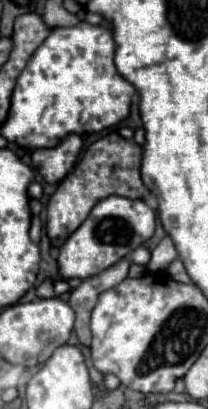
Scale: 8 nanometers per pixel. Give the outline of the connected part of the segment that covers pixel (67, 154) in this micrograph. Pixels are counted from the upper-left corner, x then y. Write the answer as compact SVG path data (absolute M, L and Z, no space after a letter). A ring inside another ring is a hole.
M71 133L55 147L35 149L31 155L33 167L43 175L47 183L59 183L73 169L81 147L83 147L81 137Z

